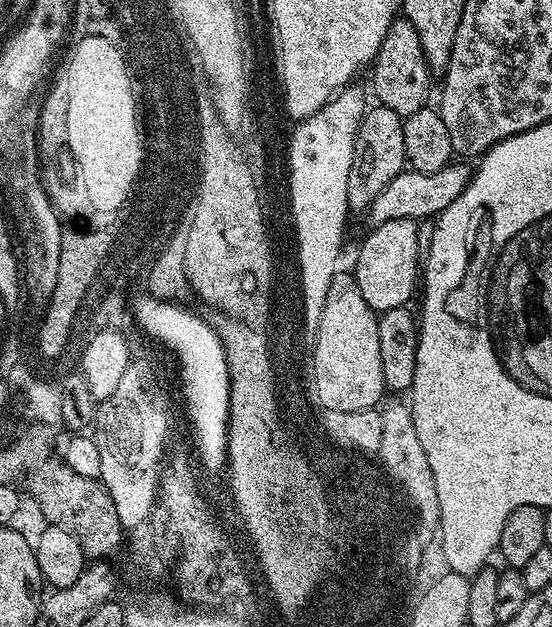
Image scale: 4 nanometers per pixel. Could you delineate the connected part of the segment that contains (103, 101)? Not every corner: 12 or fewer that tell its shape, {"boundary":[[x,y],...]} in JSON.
{"boundary":[[112,37],[72,47],[69,142],[110,216],[141,177],[130,69]]}

